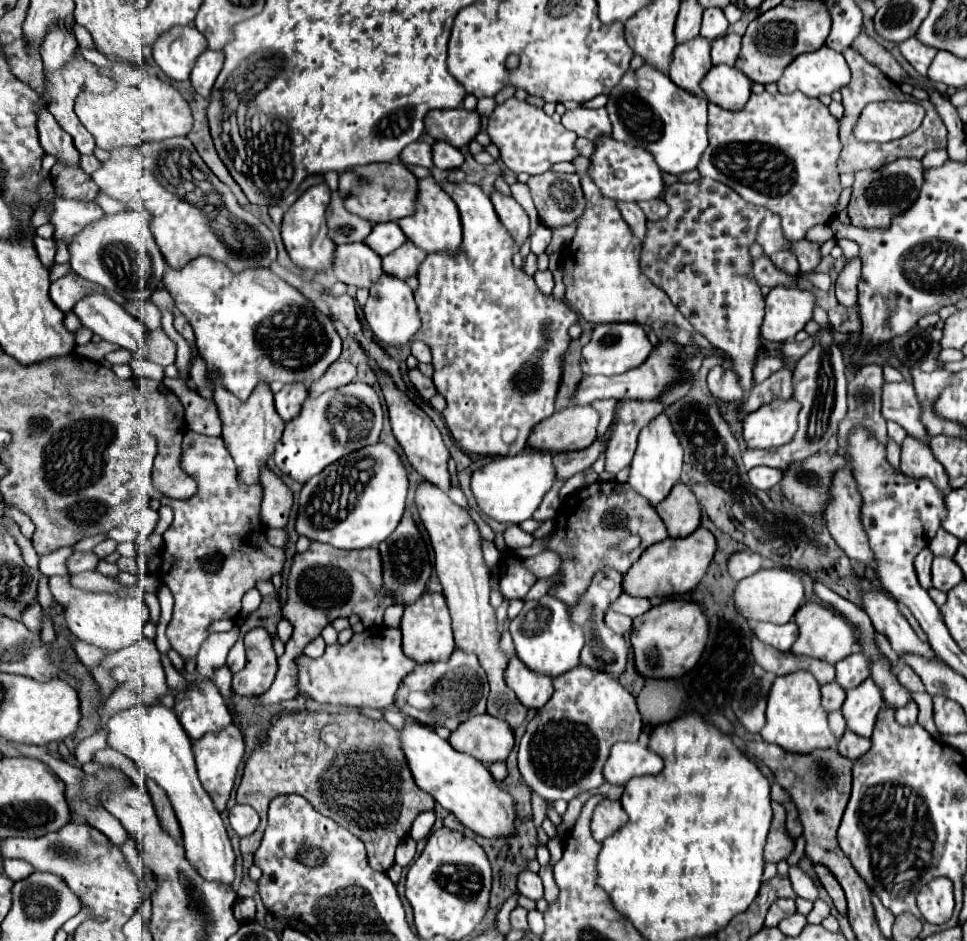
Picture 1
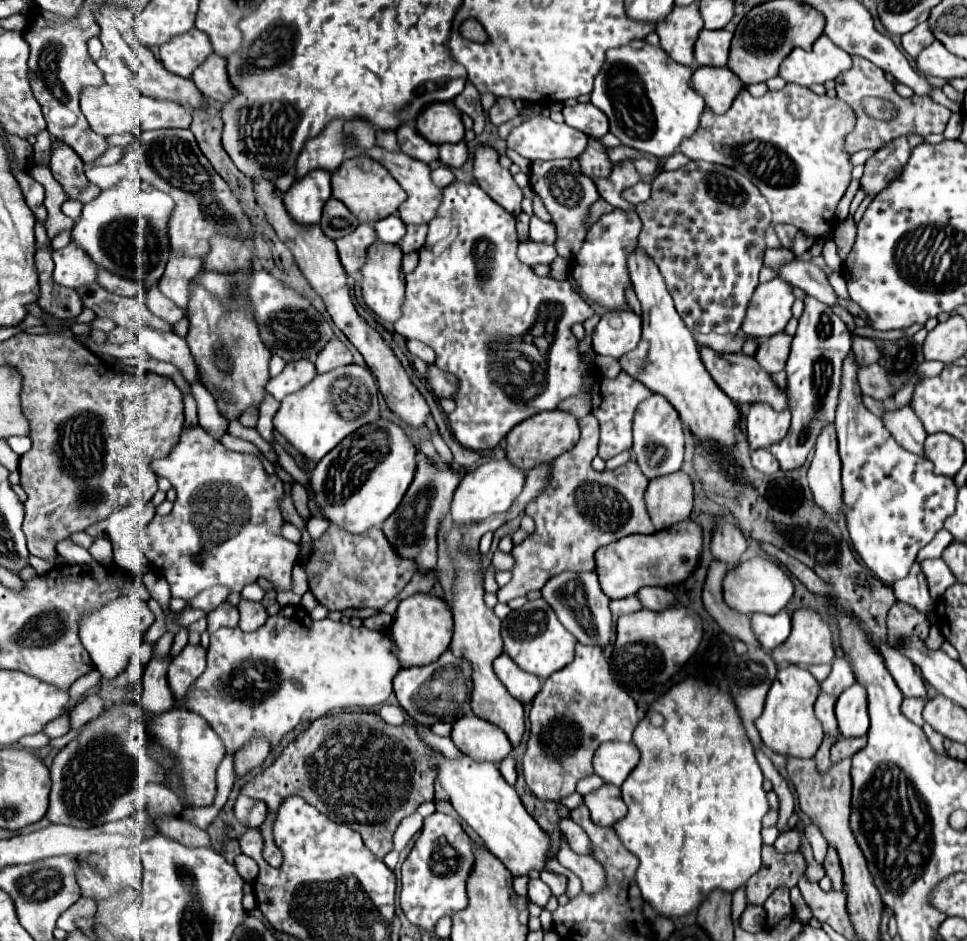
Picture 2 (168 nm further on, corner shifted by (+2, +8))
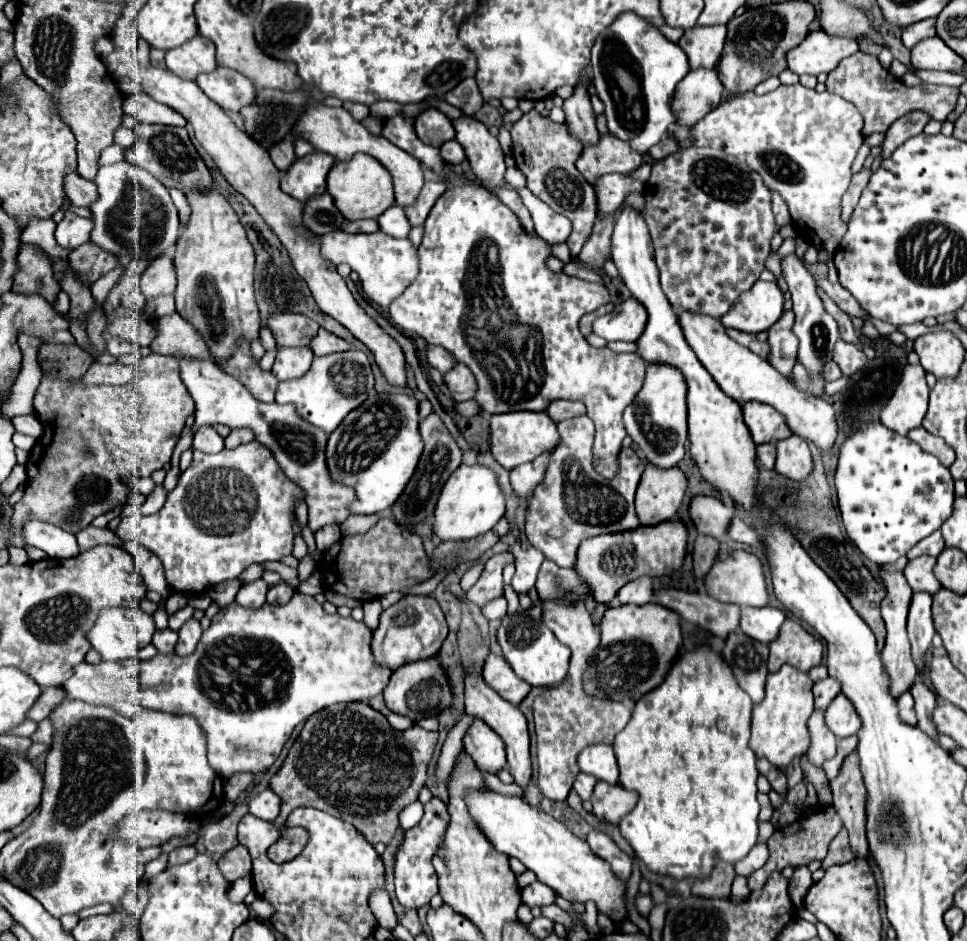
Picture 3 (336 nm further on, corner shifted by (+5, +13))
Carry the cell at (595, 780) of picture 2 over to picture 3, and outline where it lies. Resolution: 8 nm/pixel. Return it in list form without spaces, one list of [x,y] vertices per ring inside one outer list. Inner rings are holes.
[[[579,772],[579,776],[577,776],[577,778],[575,778],[575,782],[573,782],[573,788],[577,790],[577,794],[579,794],[583,800],[589,800],[589,798],[591,798],[591,794],[593,794],[595,782],[597,782],[597,778],[595,778],[595,776],[585,774],[585,772]]]

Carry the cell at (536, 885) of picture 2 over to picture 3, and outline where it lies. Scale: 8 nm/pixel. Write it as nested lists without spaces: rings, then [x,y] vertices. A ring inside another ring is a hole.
[[[533,882],[533,884],[529,884],[527,888],[521,890],[521,900],[529,908],[533,908],[533,906],[539,906],[539,908],[551,906],[551,904],[555,904],[555,898],[557,898],[557,892],[553,888],[547,888],[541,882]]]

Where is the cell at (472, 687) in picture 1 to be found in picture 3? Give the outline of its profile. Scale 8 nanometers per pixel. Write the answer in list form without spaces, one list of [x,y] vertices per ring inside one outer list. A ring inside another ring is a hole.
[[[437,658],[411,662],[411,664],[403,664],[401,668],[397,668],[391,674],[387,688],[383,690],[383,696],[385,696],[385,704],[391,712],[407,716],[411,720],[437,716],[443,708],[447,708],[451,704],[451,688],[449,688],[447,676]]]

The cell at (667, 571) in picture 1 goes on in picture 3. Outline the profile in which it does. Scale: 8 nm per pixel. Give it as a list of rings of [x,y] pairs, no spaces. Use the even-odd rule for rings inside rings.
[[[673,518],[667,522],[659,522],[655,526],[639,526],[627,532],[615,532],[615,534],[603,534],[595,538],[583,540],[577,552],[575,560],[575,572],[587,580],[587,588],[591,588],[593,600],[597,604],[609,604],[619,588],[623,588],[627,582],[651,576],[659,578],[665,574],[671,574],[681,568],[683,558],[687,550],[687,528],[681,520]]]

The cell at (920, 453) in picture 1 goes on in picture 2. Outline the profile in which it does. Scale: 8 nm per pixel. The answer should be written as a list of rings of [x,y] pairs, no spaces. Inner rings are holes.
[[[904,407],[898,411],[886,411],[882,421],[884,421],[886,429],[892,433],[892,437],[898,441],[898,445],[902,445],[902,449],[906,449],[918,457],[926,457],[924,455],[926,431],[924,431],[922,423],[918,421],[916,413],[912,411],[912,407]]]

